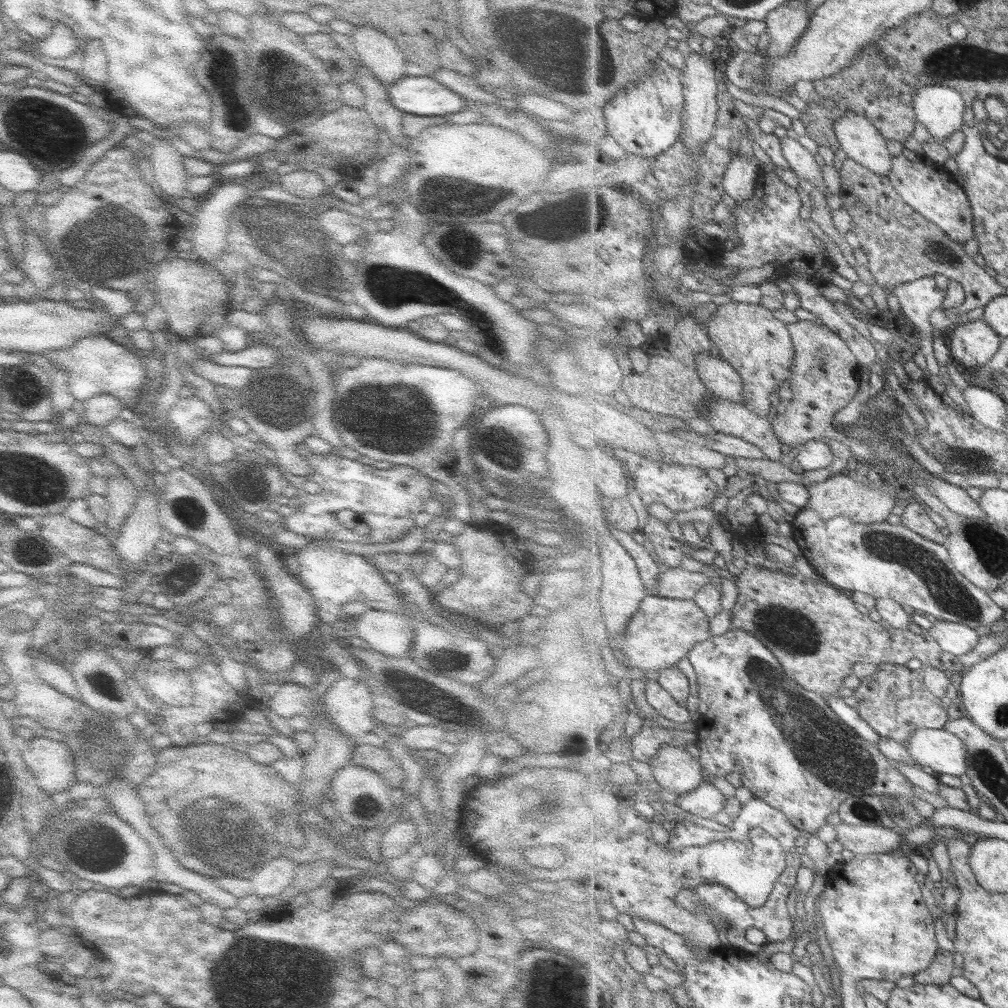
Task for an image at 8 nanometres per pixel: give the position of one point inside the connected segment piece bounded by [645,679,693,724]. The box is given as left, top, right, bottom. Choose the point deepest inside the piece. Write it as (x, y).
(660, 699)

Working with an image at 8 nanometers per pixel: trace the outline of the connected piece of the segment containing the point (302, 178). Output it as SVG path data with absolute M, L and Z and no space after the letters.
M299 169L278 177L282 189L301 199L311 199L316 201L316 197L325 195L329 192L322 176L317 172Z

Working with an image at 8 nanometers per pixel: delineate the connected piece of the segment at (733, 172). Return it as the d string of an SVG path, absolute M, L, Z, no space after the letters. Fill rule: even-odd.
M747 156L733 160L725 173L726 193L740 203L749 202L757 190L760 167L759 160L754 156L751 160Z

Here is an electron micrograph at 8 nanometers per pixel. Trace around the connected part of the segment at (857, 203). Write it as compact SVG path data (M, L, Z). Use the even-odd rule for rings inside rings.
M852 158L845 160L840 175L842 208L852 214L853 228L861 248L869 258L868 268L876 283L882 289L886 287L888 294L896 294L895 289L898 286L924 277L943 275L957 281L967 292L968 298L962 306L948 308L944 313L958 326L964 324L968 312L976 308L986 308L998 296L1007 295L1007 288L1000 286L996 278L990 276L966 252L964 244L952 239L945 229L927 220L905 202L889 176L881 176Z

